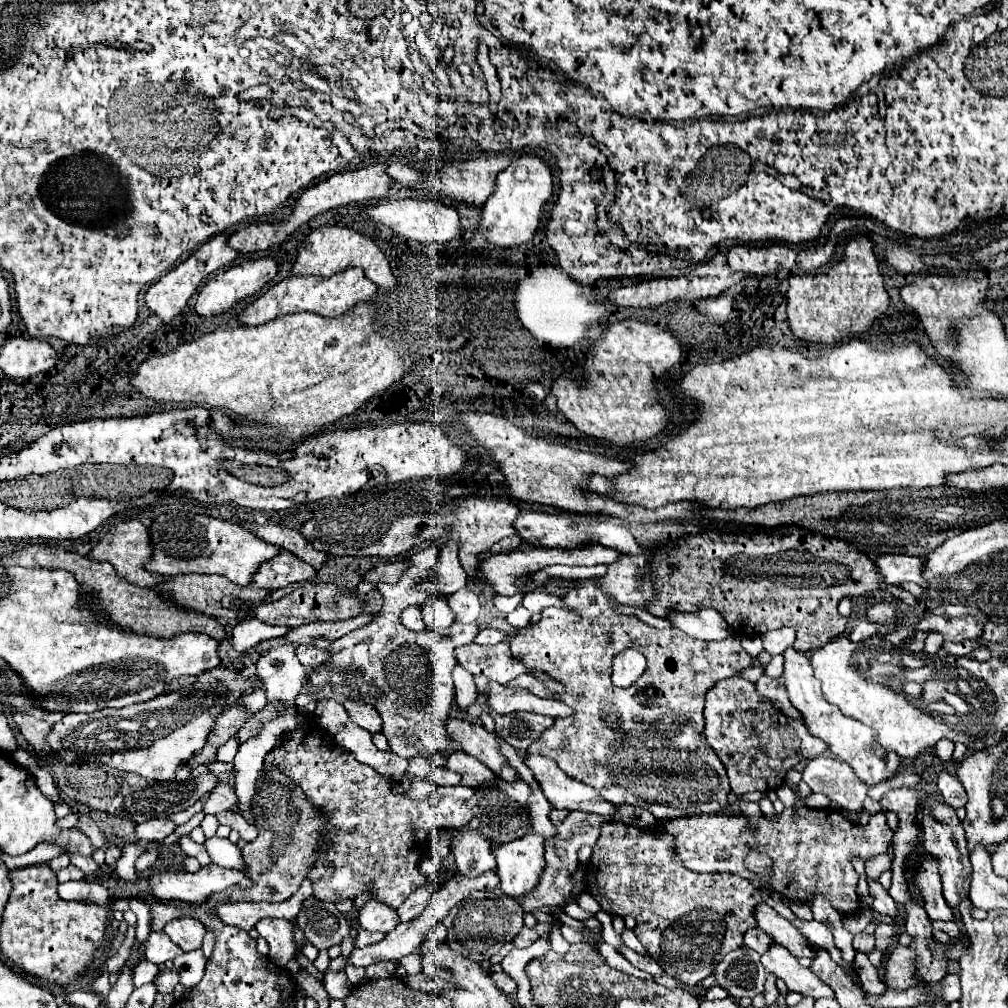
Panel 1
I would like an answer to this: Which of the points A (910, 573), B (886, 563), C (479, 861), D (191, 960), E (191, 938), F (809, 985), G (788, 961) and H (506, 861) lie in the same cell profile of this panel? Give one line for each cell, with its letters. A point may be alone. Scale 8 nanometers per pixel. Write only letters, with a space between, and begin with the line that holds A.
A B
C
D
E
F G
H

